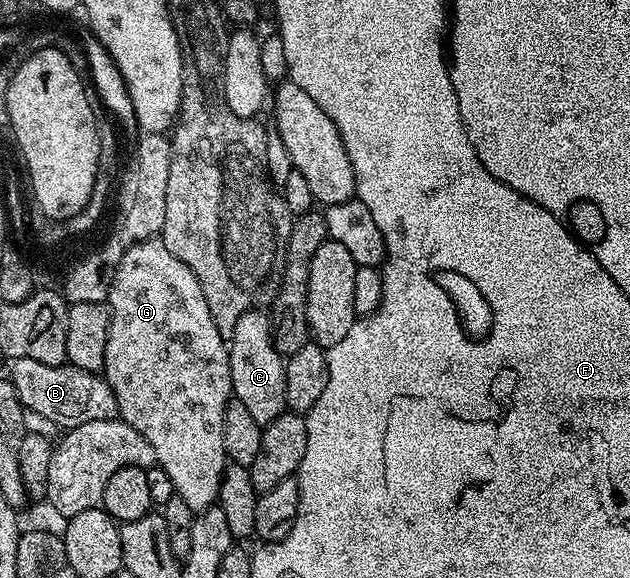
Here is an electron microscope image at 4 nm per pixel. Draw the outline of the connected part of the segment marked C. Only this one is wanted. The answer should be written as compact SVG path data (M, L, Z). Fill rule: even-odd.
M255 310L240 314L232 334L228 337L230 350L230 390L233 399L244 402L244 407L260 425L267 425L287 411L286 360L272 342L270 317L265 311Z

